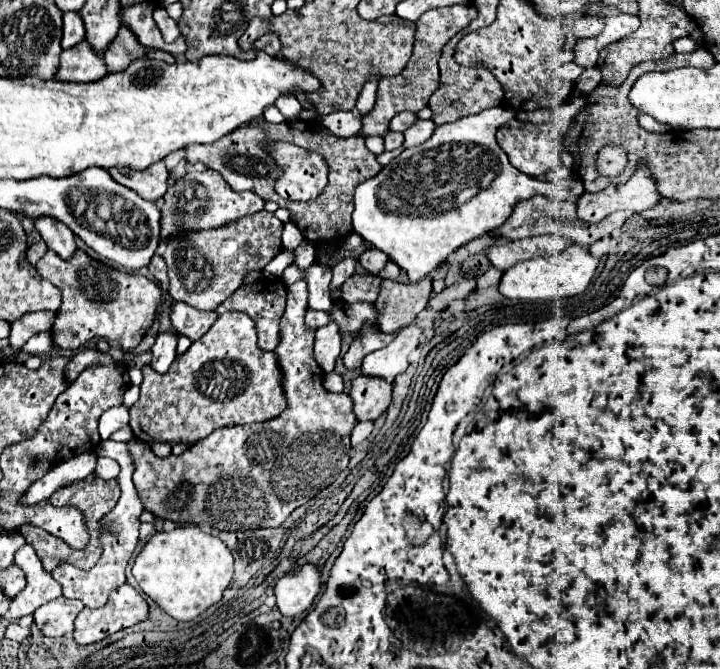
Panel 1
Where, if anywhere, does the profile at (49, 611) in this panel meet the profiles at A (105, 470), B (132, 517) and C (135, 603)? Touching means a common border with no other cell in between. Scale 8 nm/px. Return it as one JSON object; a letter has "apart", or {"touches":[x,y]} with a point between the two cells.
{"A":"apart","B":{"touches":[74,598]},"C":{"touches":[76,617]}}

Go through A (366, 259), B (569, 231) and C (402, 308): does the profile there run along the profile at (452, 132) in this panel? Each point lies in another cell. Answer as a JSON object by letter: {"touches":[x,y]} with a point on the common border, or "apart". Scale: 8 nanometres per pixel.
{"A":{"touches":[381,250]},"B":{"touches":[527,199]},"C":{"touches":[418,280]}}

